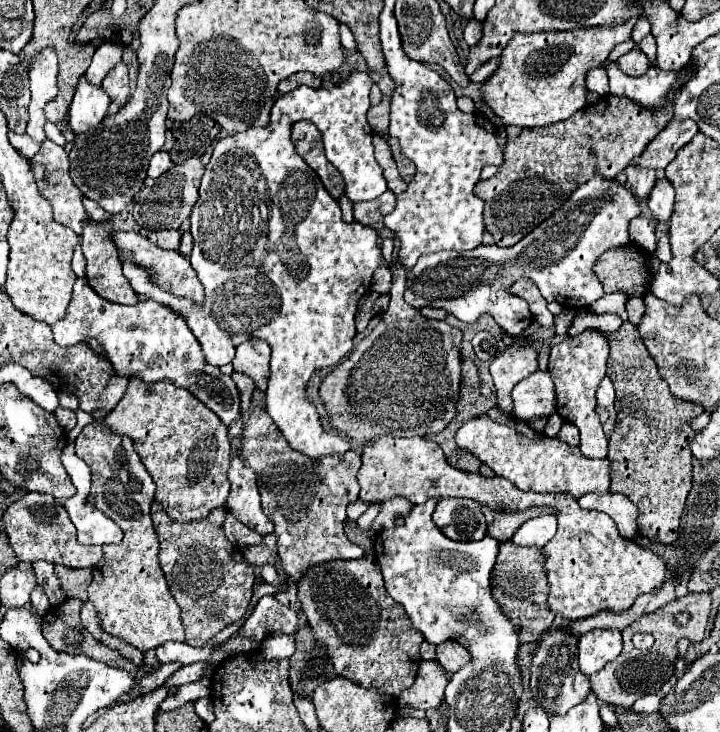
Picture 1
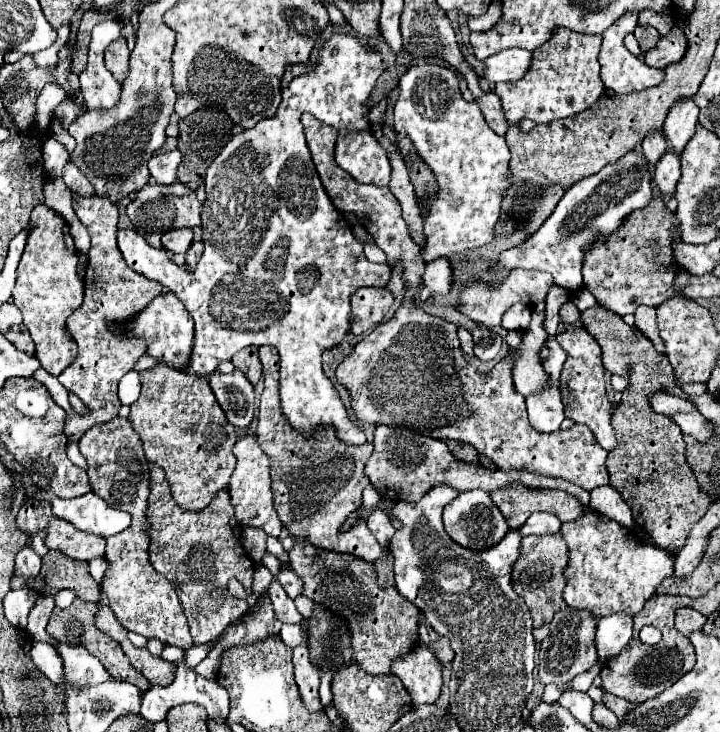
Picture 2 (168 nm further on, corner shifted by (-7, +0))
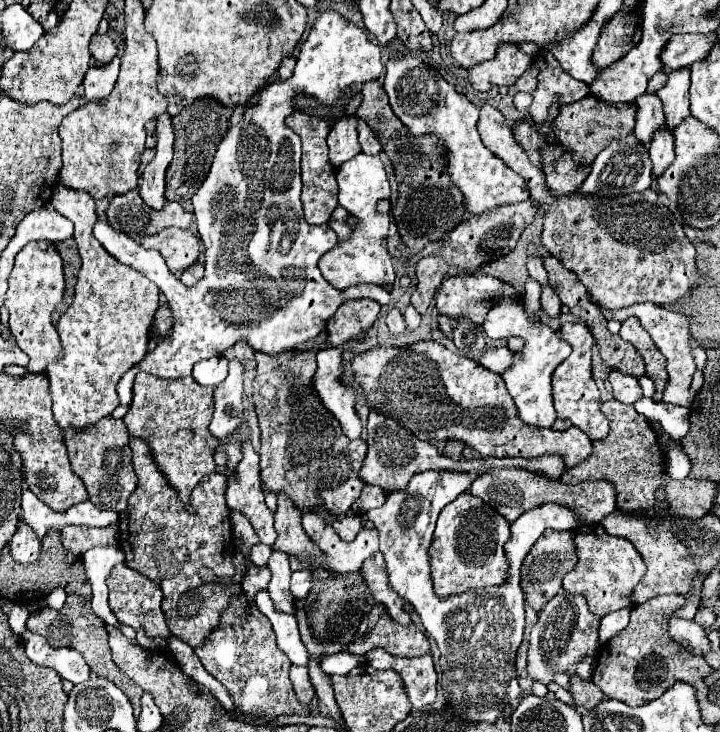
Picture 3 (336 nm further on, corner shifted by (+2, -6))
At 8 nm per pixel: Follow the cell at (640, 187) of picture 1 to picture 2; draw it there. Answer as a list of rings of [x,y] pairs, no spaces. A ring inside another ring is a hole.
[[[656,131],[656,133],[650,133],[644,141],[642,141],[642,153],[648,161],[648,165],[654,169],[654,165],[662,159],[662,155],[668,151],[668,145],[666,145],[666,139],[662,135],[662,131]]]

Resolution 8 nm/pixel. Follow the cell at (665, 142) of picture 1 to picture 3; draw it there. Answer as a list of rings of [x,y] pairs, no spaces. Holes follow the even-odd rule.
[[[689,69],[669,71],[667,83],[657,91],[657,97],[663,101],[667,127],[675,129],[689,115]]]

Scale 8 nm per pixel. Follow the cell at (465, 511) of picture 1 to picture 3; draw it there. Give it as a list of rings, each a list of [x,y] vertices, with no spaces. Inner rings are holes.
[[[469,491],[451,501],[439,515],[433,543],[429,547],[435,595],[439,595],[439,599],[447,599],[471,589],[501,585],[507,579],[509,565],[503,549],[511,535],[509,527],[511,523],[503,515],[473,497]]]

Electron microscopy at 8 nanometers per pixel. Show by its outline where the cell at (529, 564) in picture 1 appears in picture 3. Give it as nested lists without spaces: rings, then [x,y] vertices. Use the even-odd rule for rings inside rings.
[[[545,531],[527,553],[521,565],[521,589],[525,591],[527,605],[541,611],[545,603],[561,591],[561,581],[571,567],[577,565],[577,549],[573,547],[573,531]]]

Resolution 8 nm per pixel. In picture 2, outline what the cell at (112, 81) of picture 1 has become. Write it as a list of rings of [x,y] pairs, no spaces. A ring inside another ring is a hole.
[[[120,37],[118,41],[114,41],[114,43],[106,49],[104,59],[106,59],[106,69],[108,69],[108,71],[114,75],[114,79],[122,85],[122,81],[126,79],[126,73],[128,73],[128,69],[130,69],[130,63],[128,63],[130,51],[128,51],[128,47],[126,47],[126,39]]]

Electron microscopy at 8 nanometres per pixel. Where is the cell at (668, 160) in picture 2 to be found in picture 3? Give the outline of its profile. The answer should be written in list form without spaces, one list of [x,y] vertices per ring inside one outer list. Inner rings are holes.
[[[663,125],[661,131],[657,131],[657,135],[653,137],[653,143],[649,145],[649,155],[653,161],[653,173],[661,175],[665,171],[665,167],[669,167],[673,163],[673,133]]]

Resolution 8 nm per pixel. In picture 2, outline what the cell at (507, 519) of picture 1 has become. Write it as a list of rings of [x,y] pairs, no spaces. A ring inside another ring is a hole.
[[[508,485],[490,493],[490,497],[506,517],[508,529],[520,529],[534,511],[554,513],[560,521],[574,521],[582,515],[580,501],[564,491],[530,491],[522,485]]]

